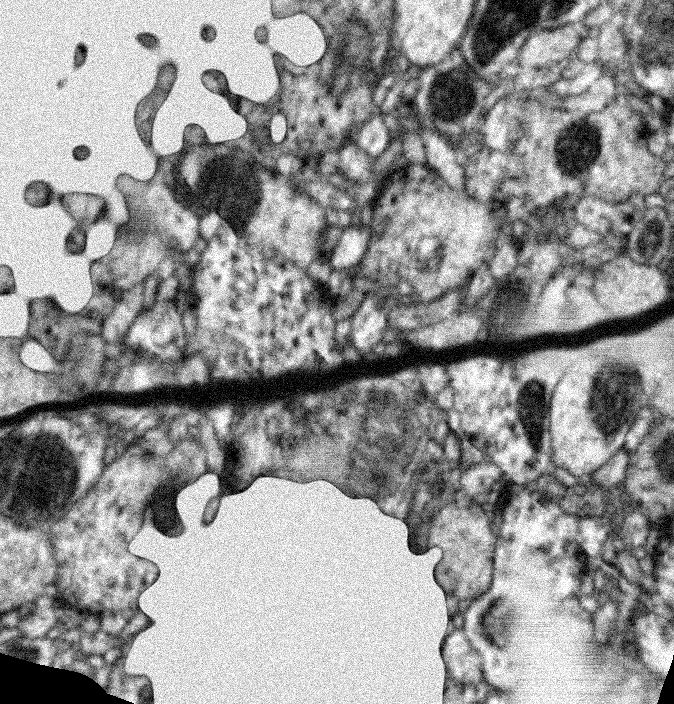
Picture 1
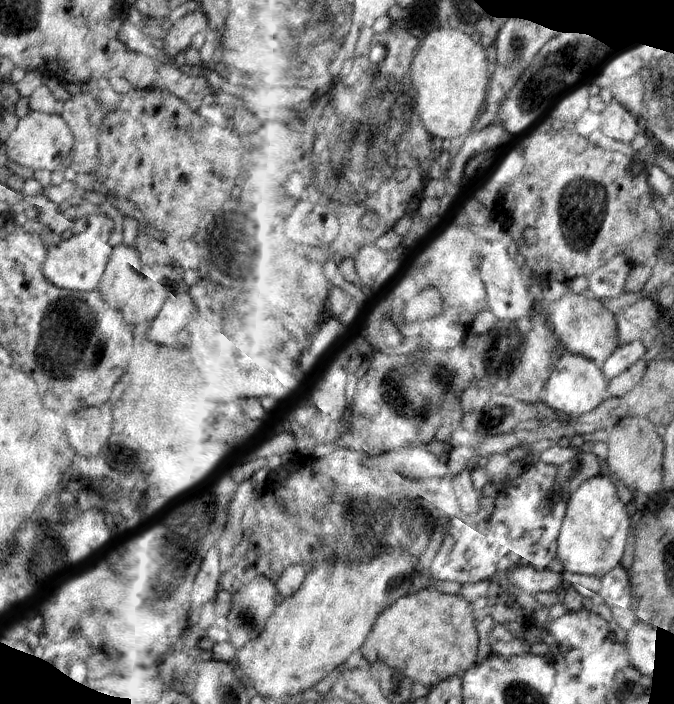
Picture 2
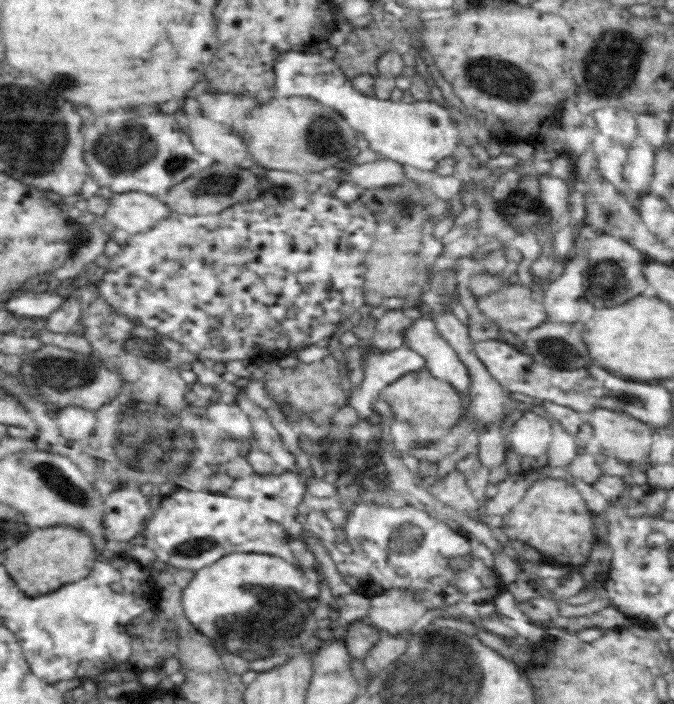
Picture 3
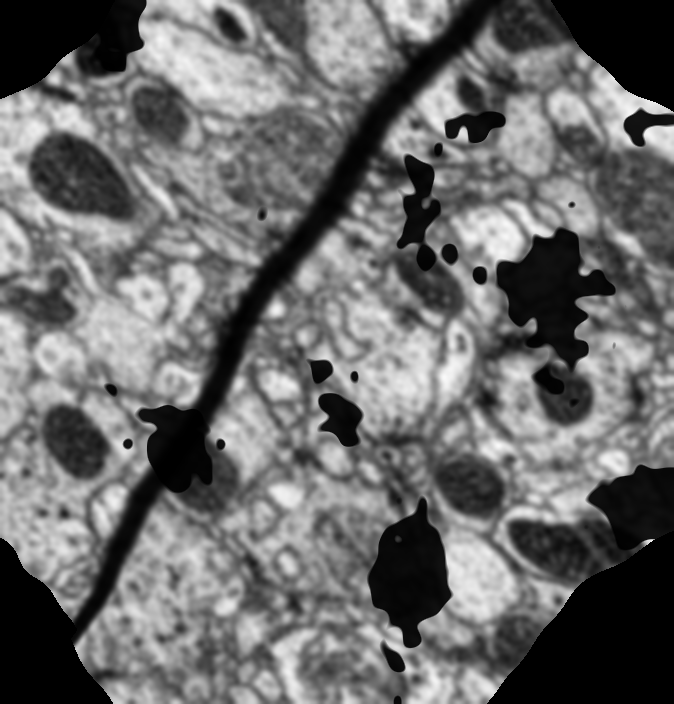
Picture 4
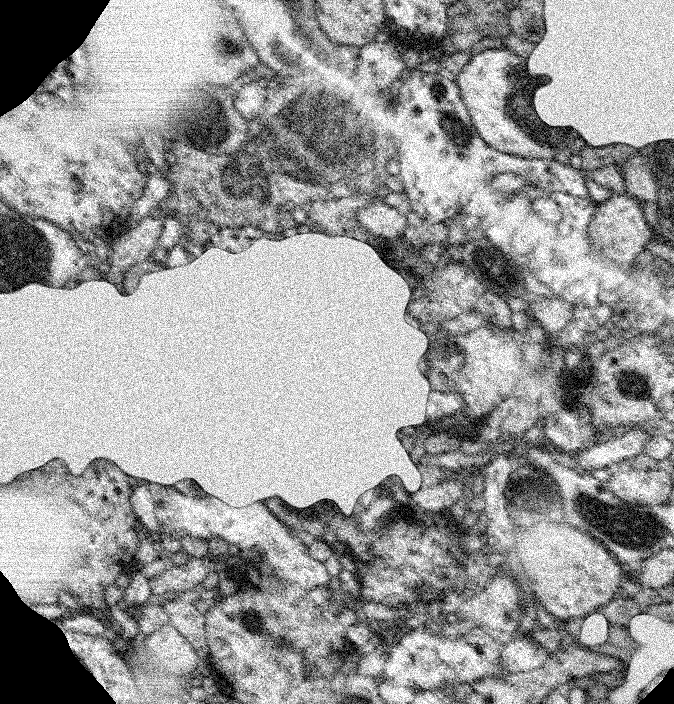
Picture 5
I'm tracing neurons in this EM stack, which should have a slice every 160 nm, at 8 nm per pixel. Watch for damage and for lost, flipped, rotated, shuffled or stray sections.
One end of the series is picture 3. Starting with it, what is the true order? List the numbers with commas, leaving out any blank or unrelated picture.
3, 5, 1, 4, 2

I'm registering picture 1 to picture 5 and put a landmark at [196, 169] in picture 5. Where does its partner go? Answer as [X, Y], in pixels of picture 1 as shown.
[242, 457]

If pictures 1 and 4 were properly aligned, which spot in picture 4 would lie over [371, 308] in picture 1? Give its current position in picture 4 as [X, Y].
[296, 328]

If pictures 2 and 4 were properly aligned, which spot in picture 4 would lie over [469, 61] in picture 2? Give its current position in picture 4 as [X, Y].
[498, 590]

